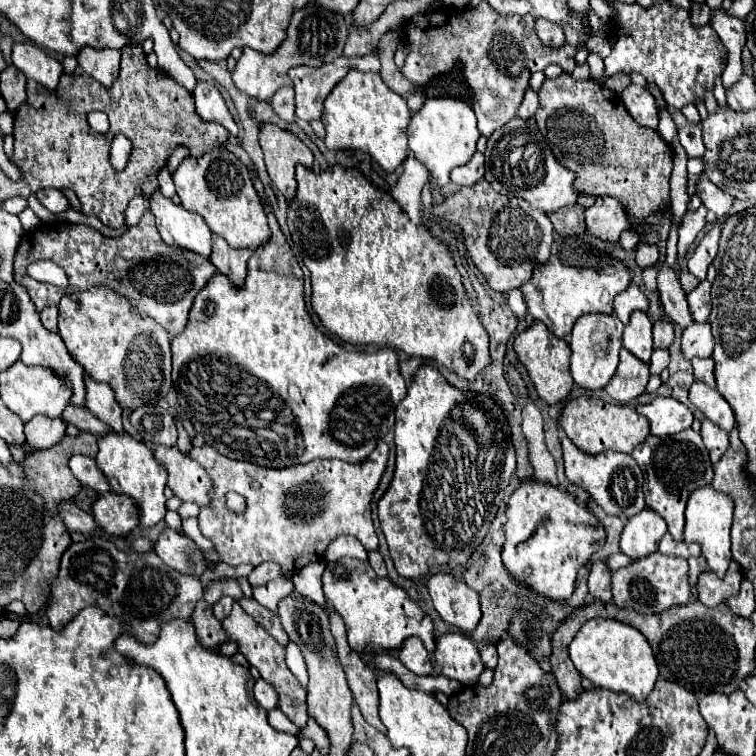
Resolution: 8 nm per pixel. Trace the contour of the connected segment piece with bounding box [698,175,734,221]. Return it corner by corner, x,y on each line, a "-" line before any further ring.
702,175
700,181
698,181
698,193
702,197
702,203
710,211
714,211
720,221
726,217
726,203
734,203
734,197
724,193
724,191
720,191
716,185
712,185
706,175

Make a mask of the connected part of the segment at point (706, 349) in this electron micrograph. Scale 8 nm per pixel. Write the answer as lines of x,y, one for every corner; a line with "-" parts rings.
692,323
690,327
684,329
680,349
686,359
694,359
694,357
706,359
712,355
712,347
714,347
714,339
710,333
710,323

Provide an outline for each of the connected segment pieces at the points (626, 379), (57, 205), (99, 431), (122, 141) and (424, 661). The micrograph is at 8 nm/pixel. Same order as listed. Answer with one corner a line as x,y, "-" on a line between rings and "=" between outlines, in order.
620,351
620,365
616,369
616,375
606,385
606,393
618,401
628,403
644,393
648,383
648,365
636,359
630,351
=
40,189
36,193
36,199
40,201
40,205
44,205
44,209
48,209
50,213
62,213
70,207
68,199
64,197
62,191
58,189
=
68,405
68,407
64,409
62,417
64,417
68,423
76,425
80,431
88,431
88,433
92,433
92,435
96,435
96,437
104,437
104,435
112,433
112,429
110,429
104,421
96,419
96,415
92,415
88,409
82,409
82,407
70,407
70,405
=
116,135
116,139
112,141
112,165
116,169
122,169
128,161
128,155
130,155
130,141
124,137
124,135
=
408,637
398,653
400,663
408,667
416,675
430,675
432,673
432,657
424,649
422,641
416,637

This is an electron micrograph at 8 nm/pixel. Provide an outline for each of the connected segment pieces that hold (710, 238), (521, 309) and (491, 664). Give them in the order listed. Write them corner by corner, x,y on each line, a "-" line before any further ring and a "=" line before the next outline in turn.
720,223
712,225
710,231
706,231
706,235
702,237
702,241
698,243
694,255
688,261
688,271
692,275
696,275
696,279
704,281
706,273
708,273
708,265
714,261
716,251
718,251
718,239
720,239
=
514,289
514,291
508,293
508,307
518,315
518,319
524,319
526,303
524,303
524,297
522,297
520,289
=
488,645
488,647
484,647
484,649
480,651
480,657
482,657
482,661
484,661
484,665
486,665
488,669
496,669
496,665
498,665
496,645

